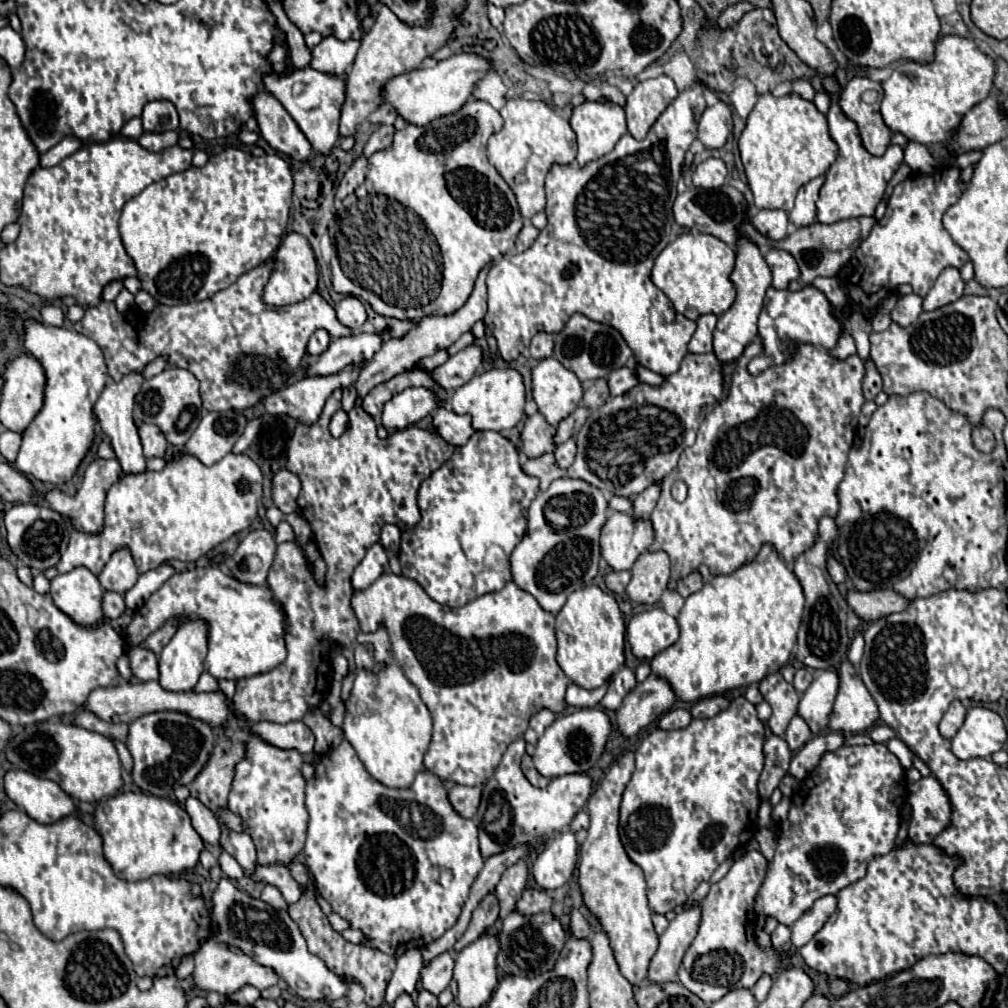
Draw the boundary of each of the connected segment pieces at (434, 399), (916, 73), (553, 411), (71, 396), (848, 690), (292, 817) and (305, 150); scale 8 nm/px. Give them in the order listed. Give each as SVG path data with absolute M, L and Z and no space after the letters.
M408 387L386 401L382 411L382 425L386 429L406 429L440 407L438 393L428 387Z
M946 35L934 53L934 61L900 61L896 63L890 79L882 83L884 97L880 113L884 123L898 133L904 133L910 141L930 145L944 143L958 127L962 115L976 103L988 97L994 79L994 61L986 57L974 41Z
M548 357L532 367L532 395L538 411L556 427L580 405L582 385L572 371L566 371L562 363Z
M24 319L22 325L26 349L46 369L48 383L44 407L30 423L30 427L22 433L22 445L14 465L24 475L30 475L44 483L60 485L74 475L92 443L96 425L92 407L106 387L108 369L100 347L86 335L64 327L44 325L36 319Z
M844 661L838 669L840 689L830 715L830 729L840 733L864 733L878 723L878 705L862 683L858 669Z
M248 739L248 755L236 765L228 809L238 813L246 823L246 833L252 835L258 851L258 863L288 865L304 845L308 813L304 807L304 777L300 773L302 755L294 749L278 749L260 741Z
M260 91L258 95L252 95L250 101L260 133L272 149L286 153L292 159L306 159L312 153L308 139L272 93Z

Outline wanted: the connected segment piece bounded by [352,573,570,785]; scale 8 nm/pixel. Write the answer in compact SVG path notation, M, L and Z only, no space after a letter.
M384 573L378 581L372 583L372 587L368 587L364 591L358 591L352 597L352 609L354 609L356 617L358 617L360 629L364 633L374 631L378 627L378 623L384 623L386 625L388 635L390 635L390 641L392 641L392 651L394 651L394 657L396 657L398 665L402 667L402 671L410 679L410 683L414 683L418 687L418 691L422 695L422 701L426 703L426 707L430 709L432 719L434 719L432 741L430 741L428 753L424 755L424 767L430 769L432 773L436 773L444 781L454 781L454 783L460 783L460 785L480 785L480 783L484 783L494 773L494 769L498 767L498 763L500 763L502 755L506 753L508 745L526 731L528 721L530 721L530 717L534 713L538 713L540 709L550 709L554 713L562 713L566 709L564 693L566 693L566 687L568 687L570 681L568 681L566 673L556 663L556 635L554 635L554 619L552 619L552 613L546 613L532 595L528 595L522 589L518 589L512 581L506 583L506 587L502 591L486 593L486 595L482 595L482 597L466 603L464 607L448 609L448 607L432 601L426 595L426 591L416 581L412 581L408 577L402 577L402 575L394 575L394 573Z

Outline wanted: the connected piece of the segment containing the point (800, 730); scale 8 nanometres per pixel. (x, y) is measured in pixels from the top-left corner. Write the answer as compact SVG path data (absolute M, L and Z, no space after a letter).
M796 715L796 717L790 721L790 725L788 725L788 729L786 729L786 735L784 735L788 747L790 747L792 751L798 751L798 749L802 749L802 747L810 741L810 737L812 737L812 733L810 733L806 721Z

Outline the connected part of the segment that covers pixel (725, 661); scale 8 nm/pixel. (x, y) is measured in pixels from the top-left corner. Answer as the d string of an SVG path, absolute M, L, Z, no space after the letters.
M764 543L754 561L744 563L730 575L712 577L700 591L690 595L678 615L680 639L652 659L652 671L670 681L682 701L696 701L720 695L736 687L760 683L768 673L780 669L796 645L796 633L802 621L804 591L794 571L784 563L774 545Z

